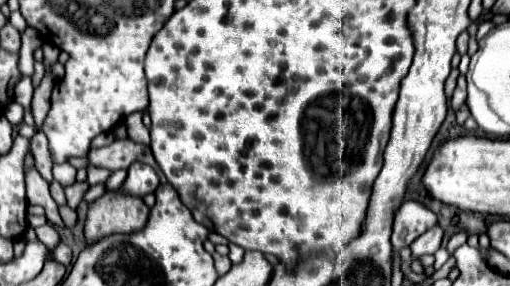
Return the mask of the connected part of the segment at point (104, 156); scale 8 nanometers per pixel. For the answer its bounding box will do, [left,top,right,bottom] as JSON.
[89,138,167,184]

